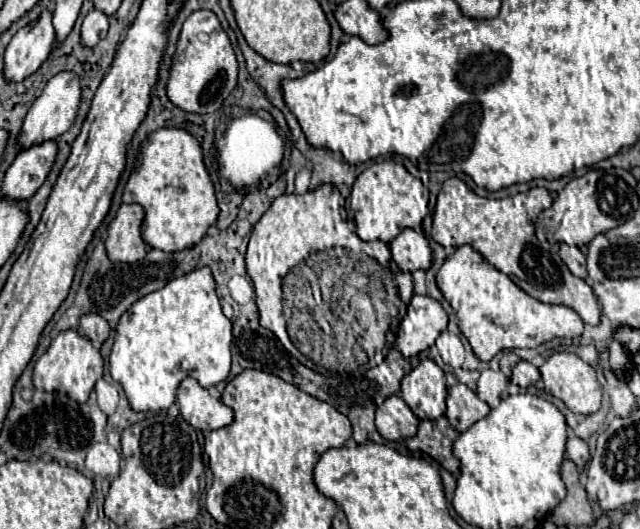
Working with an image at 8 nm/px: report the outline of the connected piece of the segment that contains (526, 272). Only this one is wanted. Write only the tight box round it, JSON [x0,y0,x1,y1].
[430,177,600,325]

